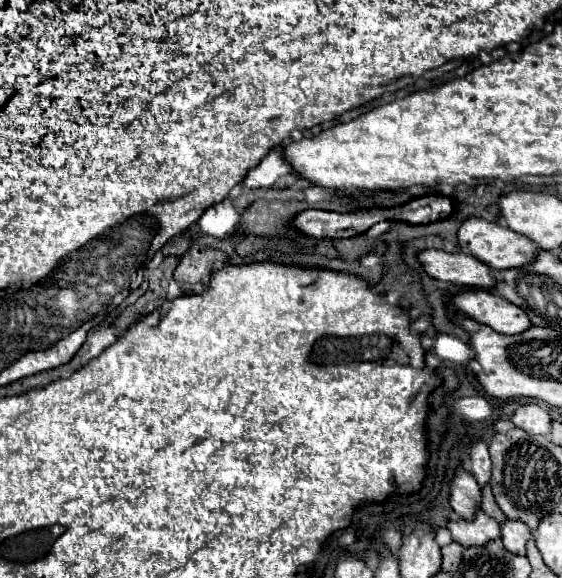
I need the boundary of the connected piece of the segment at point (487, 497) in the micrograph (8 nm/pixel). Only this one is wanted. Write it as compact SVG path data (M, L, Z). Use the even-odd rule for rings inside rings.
M489 484L481 488L481 510L485 514L489 514L491 518L495 518L497 522L503 522L503 518L505 518L505 514L501 512L501 508L497 506L497 502L493 498L493 492L491 492L491 486Z

